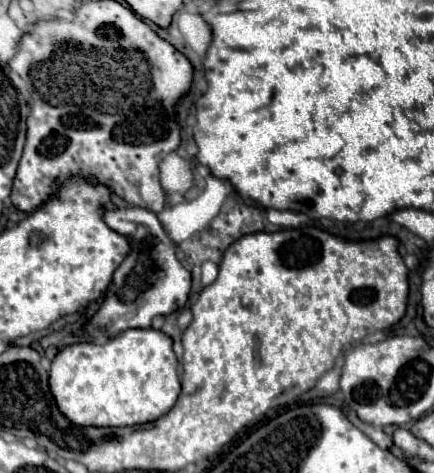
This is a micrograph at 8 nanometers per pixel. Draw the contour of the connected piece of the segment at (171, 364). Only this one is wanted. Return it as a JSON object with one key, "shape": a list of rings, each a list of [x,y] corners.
{"shape":[[[128,329],[104,345],[68,345],[54,357],[48,383],[60,413],[78,427],[134,427],[152,423],[166,415],[180,395],[172,339],[156,329]]]}

